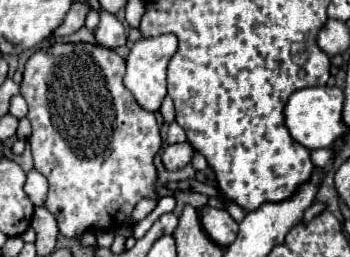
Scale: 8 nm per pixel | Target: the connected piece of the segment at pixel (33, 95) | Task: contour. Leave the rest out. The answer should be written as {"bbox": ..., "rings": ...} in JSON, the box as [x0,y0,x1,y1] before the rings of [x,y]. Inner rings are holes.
{"bbox":[20,43,162,237],"rings":[[[92,43],[56,45],[52,51],[40,49],[26,63],[20,95],[30,109],[30,149],[34,167],[46,175],[50,185],[44,207],[56,217],[64,237],[80,237],[86,231],[118,231],[128,223],[140,199],[160,197],[156,191],[158,169],[154,165],[154,157],[162,149],[160,129],[154,113],[144,111],[124,87],[124,71],[124,57]]]}

